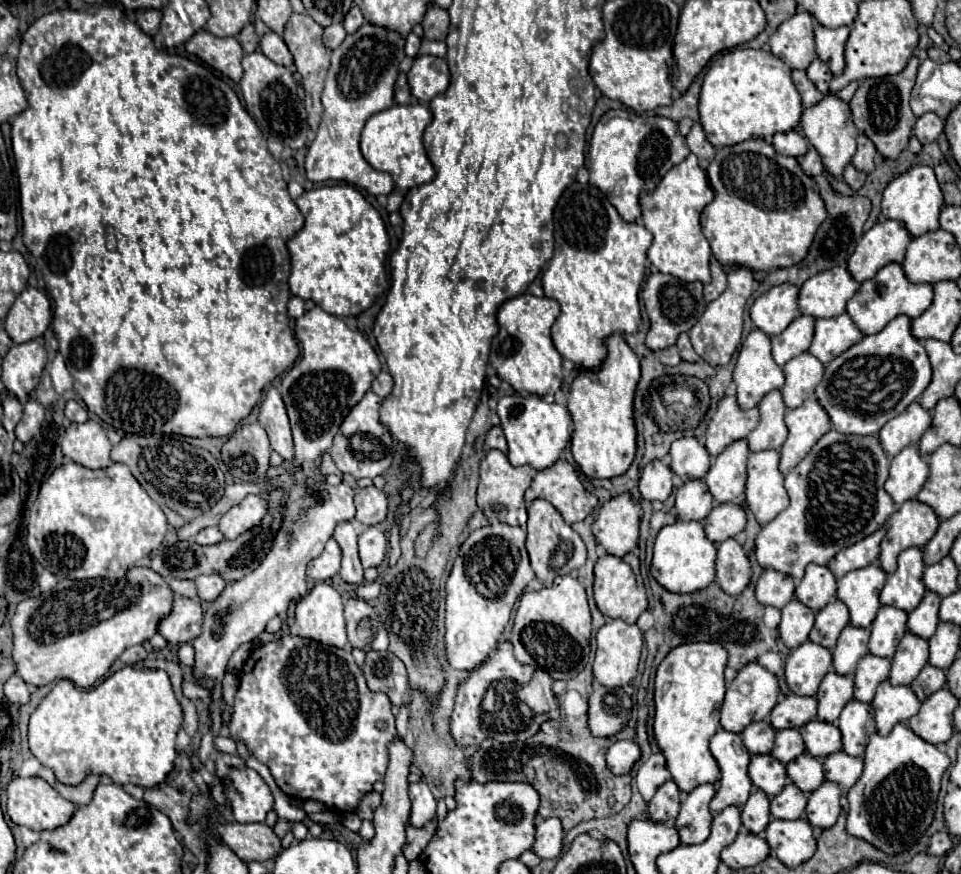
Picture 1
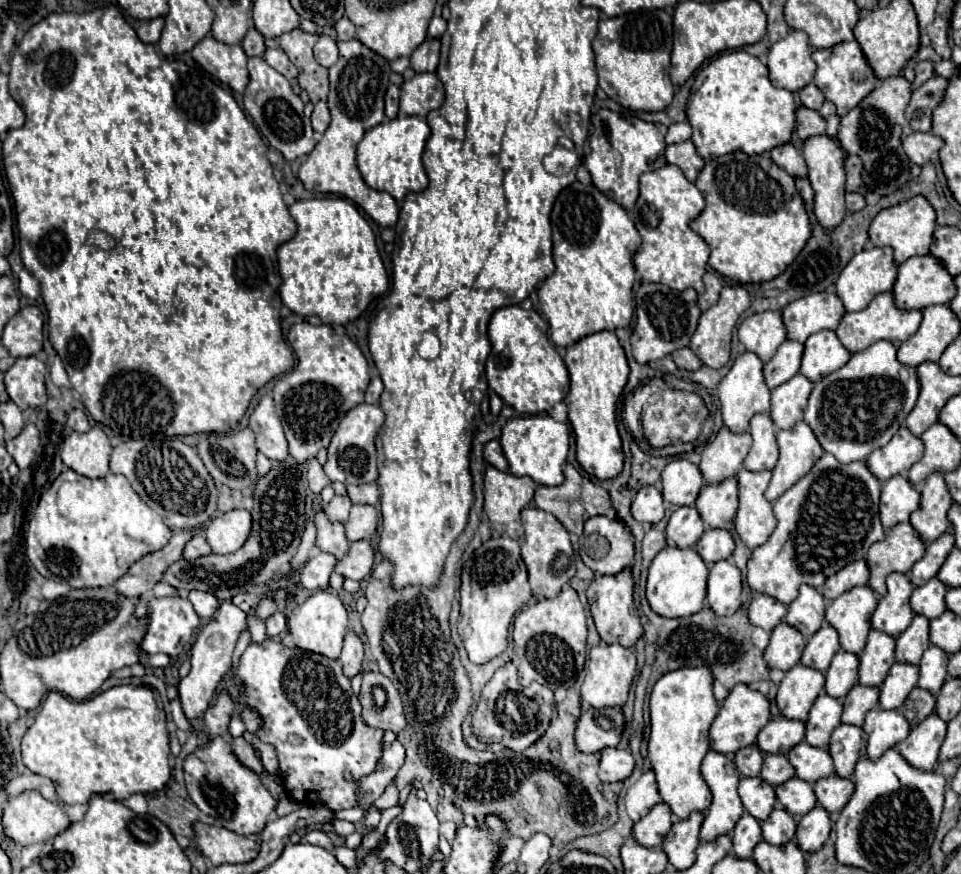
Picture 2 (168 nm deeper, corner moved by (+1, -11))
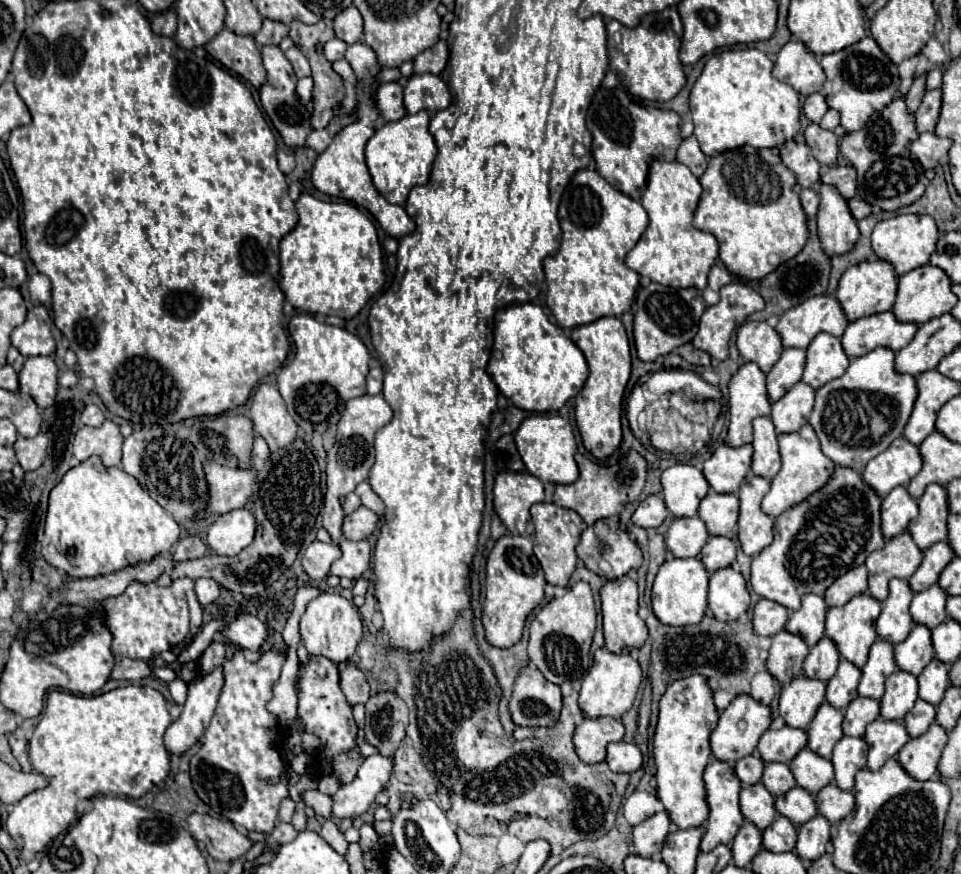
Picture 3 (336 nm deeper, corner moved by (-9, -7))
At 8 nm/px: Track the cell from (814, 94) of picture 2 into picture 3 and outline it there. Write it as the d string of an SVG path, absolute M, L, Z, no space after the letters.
M814 92L810 94L806 100L804 100L804 106L802 106L806 118L810 122L820 122L820 118L826 114L828 110L828 104L826 104L826 98L820 94L820 92Z

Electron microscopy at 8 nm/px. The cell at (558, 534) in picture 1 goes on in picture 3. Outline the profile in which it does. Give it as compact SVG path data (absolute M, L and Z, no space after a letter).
M548 502L534 504L534 508L530 508L530 514L532 514L532 522L536 526L534 554L542 564L546 582L554 584L554 586L568 586L568 580L570 580L572 572L576 570L576 562L578 562L576 544L580 540L582 530L586 528L586 524L574 510L566 510L556 504L548 504Z

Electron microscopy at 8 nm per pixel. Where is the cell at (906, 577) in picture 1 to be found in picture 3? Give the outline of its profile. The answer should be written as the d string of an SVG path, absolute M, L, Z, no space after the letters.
M890 580L890 596L882 602L882 614L876 620L876 632L890 644L906 640L914 626L910 620L910 600L914 592L906 580Z

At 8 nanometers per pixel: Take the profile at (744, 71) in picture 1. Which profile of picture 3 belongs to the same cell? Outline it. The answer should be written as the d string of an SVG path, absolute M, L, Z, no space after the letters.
M758 48L720 50L704 66L690 94L694 136L702 152L712 158L720 152L750 144L754 148L780 148L800 130L800 98L794 88L772 76L770 58Z

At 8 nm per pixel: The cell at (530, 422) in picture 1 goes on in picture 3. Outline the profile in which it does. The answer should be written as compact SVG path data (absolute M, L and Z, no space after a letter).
M534 414L522 420L518 430L514 432L516 448L526 464L526 470L538 476L542 482L552 484L572 484L578 478L578 466L574 460L576 440L568 420L558 414Z

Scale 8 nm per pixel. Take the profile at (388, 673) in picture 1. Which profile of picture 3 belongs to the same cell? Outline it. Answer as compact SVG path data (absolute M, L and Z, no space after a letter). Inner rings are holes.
M378 692L366 702L366 724L364 724L366 742L376 746L382 756L392 756L396 752L398 744L406 736L406 726L408 726L408 708L406 702L398 698L396 692ZM384 706L390 706L392 712L380 712Z

